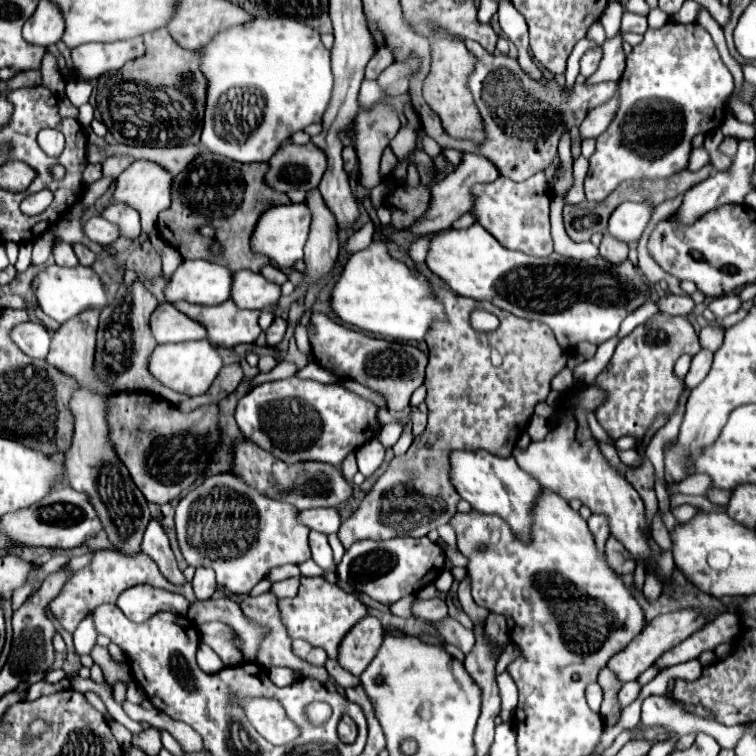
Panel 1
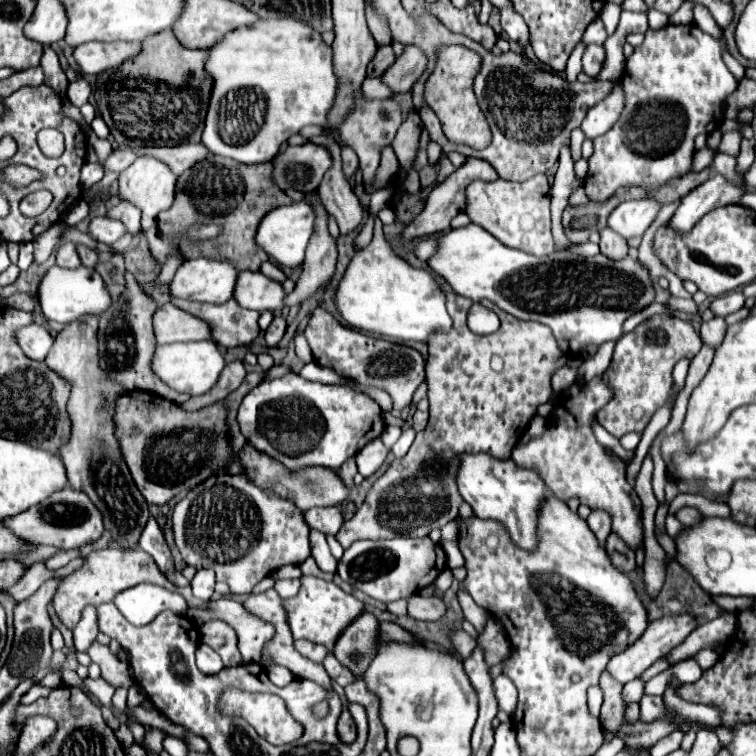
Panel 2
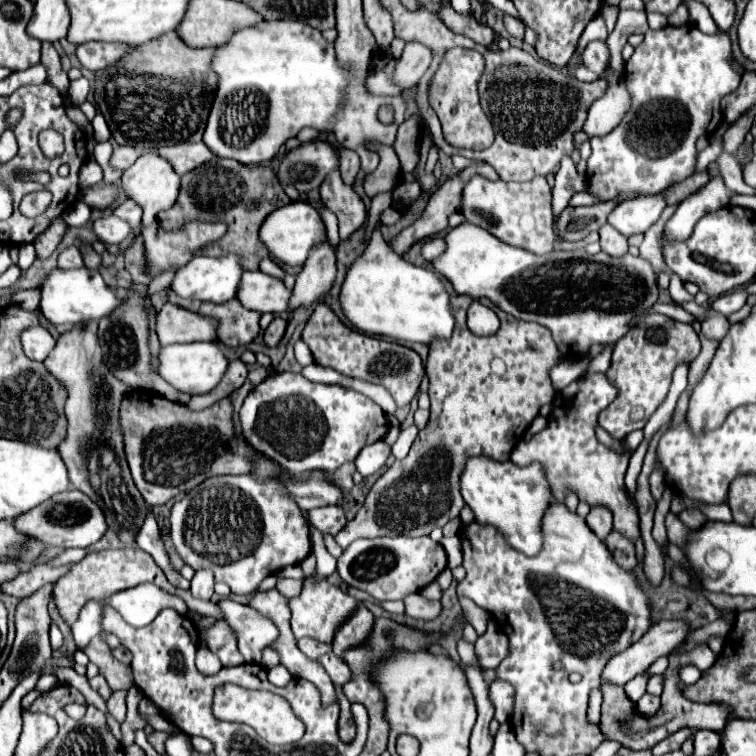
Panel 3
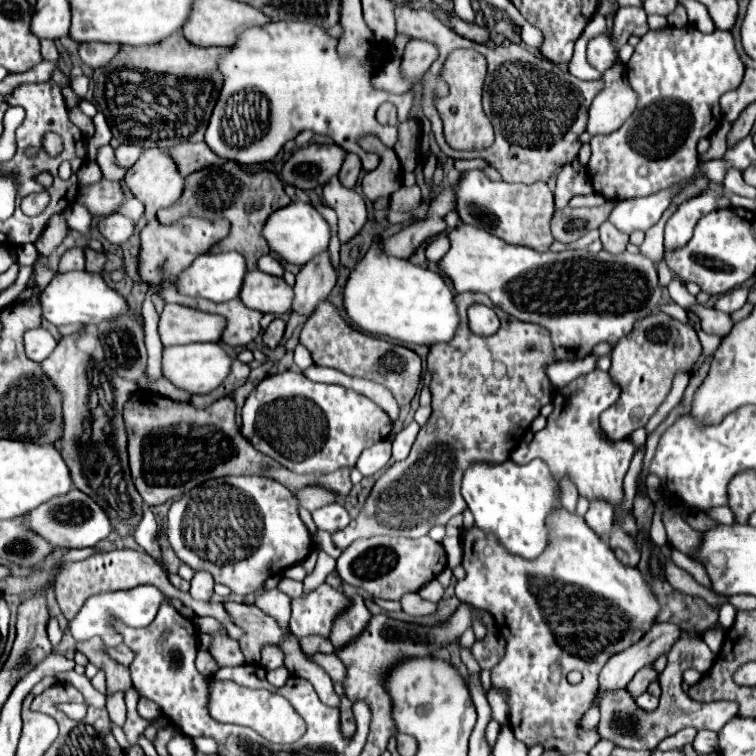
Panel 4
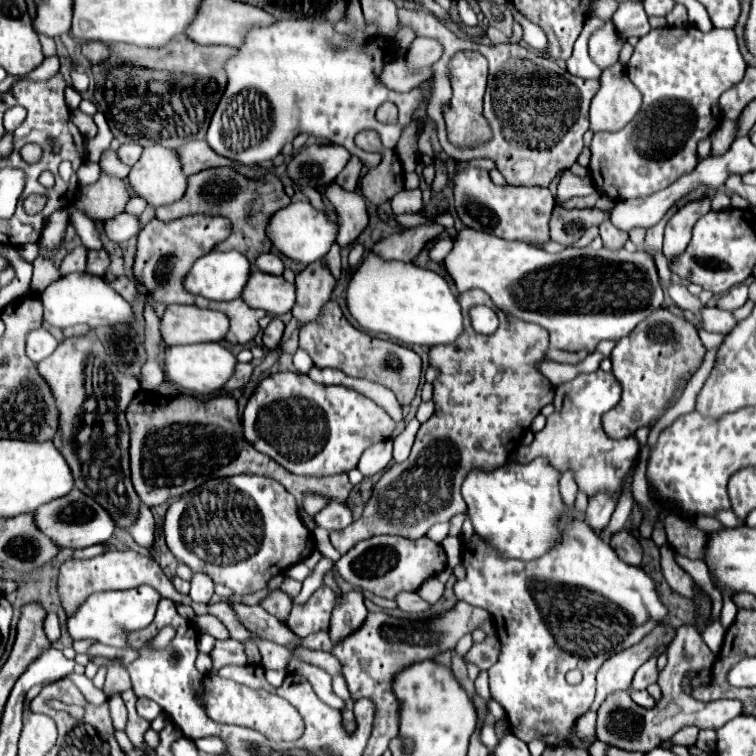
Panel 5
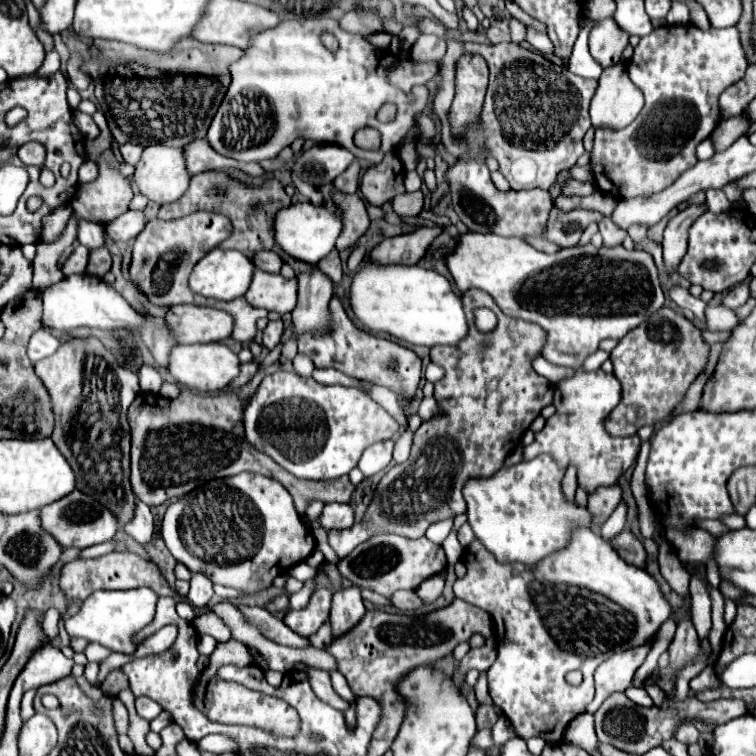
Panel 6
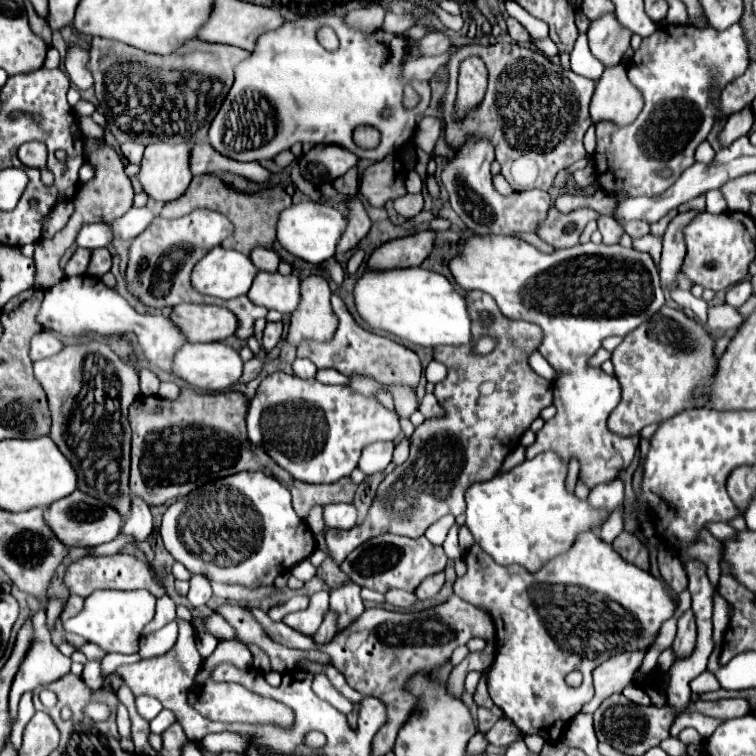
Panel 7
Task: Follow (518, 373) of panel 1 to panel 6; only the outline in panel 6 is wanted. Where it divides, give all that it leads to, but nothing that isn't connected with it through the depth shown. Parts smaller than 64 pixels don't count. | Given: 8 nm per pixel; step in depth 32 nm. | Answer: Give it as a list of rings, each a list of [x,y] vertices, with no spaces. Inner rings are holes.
[[[468,290],[462,294],[462,300],[464,300],[466,316],[472,320],[468,340],[464,340],[464,344],[456,344],[456,346],[432,348],[432,352],[430,352],[432,362],[444,366],[444,370],[446,370],[446,378],[434,384],[434,398],[438,400],[440,408],[444,410],[444,416],[434,416],[434,418],[422,422],[422,426],[414,432],[414,444],[412,444],[410,458],[404,464],[396,464],[380,480],[380,484],[374,492],[372,504],[368,506],[368,512],[364,516],[364,522],[358,522],[348,530],[340,530],[340,532],[330,530],[328,532],[328,544],[338,554],[338,560],[346,558],[358,544],[366,542],[368,538],[372,538],[376,534],[390,532],[390,534],[400,534],[406,538],[420,538],[420,536],[424,536],[424,532],[428,530],[430,524],[434,524],[446,516],[458,516],[458,514],[466,512],[466,502],[462,496],[464,484],[472,478],[490,478],[492,474],[496,474],[502,468],[504,458],[514,450],[516,440],[520,444],[522,434],[530,428],[534,418],[538,418],[540,410],[546,408],[548,404],[552,404],[552,392],[554,392],[552,382],[548,382],[546,378],[536,374],[530,364],[532,358],[540,354],[540,346],[544,346],[544,330],[538,324],[504,316],[500,312],[500,308],[496,306],[496,302],[492,300],[492,296],[488,296],[482,290]],[[476,308],[490,308],[490,310],[498,312],[498,326],[492,332],[480,332],[476,328],[476,324],[474,324]],[[484,340],[490,342],[490,348],[486,348],[486,350],[482,350]],[[494,382],[498,382],[498,384],[494,384]],[[488,386],[490,386],[490,390],[488,390]],[[440,460],[442,460],[442,468],[440,468]]]

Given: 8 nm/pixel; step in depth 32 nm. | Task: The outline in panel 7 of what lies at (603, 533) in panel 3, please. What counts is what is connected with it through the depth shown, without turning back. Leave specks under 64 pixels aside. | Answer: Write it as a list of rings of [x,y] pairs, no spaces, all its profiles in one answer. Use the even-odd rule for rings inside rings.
[[[616,476],[616,478],[610,480],[610,482],[604,482],[604,484],[594,486],[594,488],[590,490],[588,502],[590,502],[594,508],[608,508],[608,510],[618,508],[618,506],[624,502],[624,482]]]

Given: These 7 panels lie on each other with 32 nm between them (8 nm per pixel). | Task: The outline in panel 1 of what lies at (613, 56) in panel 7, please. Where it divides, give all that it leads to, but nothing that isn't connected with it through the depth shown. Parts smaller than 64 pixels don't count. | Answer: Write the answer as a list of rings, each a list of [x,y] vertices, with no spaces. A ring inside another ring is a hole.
[[[600,46],[590,48],[590,50],[582,56],[582,60],[580,60],[580,74],[586,76],[586,78],[592,76],[592,74],[598,70],[600,60],[602,60],[602,48],[600,48]]]

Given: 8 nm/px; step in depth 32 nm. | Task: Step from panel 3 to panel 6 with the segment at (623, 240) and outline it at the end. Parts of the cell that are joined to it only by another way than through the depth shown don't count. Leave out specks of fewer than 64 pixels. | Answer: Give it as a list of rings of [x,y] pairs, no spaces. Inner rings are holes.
[[[602,218],[598,222],[598,226],[600,226],[600,234],[604,238],[604,246],[618,246],[618,244],[622,244],[622,240],[626,236],[626,230],[616,226],[610,218]]]

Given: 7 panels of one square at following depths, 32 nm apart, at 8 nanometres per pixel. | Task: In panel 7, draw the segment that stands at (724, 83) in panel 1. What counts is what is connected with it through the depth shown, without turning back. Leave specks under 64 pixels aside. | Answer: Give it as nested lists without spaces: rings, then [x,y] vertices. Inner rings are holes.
[[[736,22],[724,32],[716,32],[708,28],[708,32],[696,32],[692,26],[660,26],[658,32],[644,38],[640,50],[634,52],[632,62],[628,66],[628,80],[640,90],[644,98],[644,108],[638,118],[626,126],[618,126],[614,122],[602,120],[596,122],[596,174],[598,182],[608,188],[608,192],[616,190],[616,180],[620,180],[620,190],[626,190],[630,196],[660,196],[664,194],[680,174],[694,164],[694,152],[700,142],[706,140],[708,132],[712,130],[712,100],[708,100],[708,72],[712,68],[720,68],[724,72],[724,84],[744,73],[744,68],[750,64],[750,44],[744,38],[744,28]],[[670,168],[672,176],[668,180],[658,178],[658,170]]]

